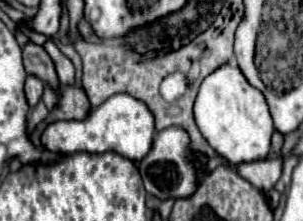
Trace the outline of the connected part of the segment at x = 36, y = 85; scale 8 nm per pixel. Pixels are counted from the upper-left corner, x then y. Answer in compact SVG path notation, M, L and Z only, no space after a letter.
M27 76L27 80L25 80L25 96L27 96L27 102L29 102L31 108L35 108L37 102L41 100L43 88L45 88L45 84L43 84L39 78Z

